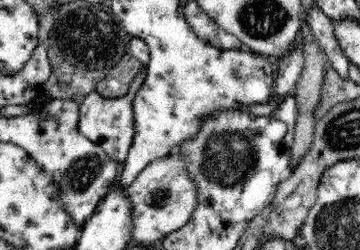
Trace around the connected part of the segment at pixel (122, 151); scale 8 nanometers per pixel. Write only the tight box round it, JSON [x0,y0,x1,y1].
[79,67,146,165]

